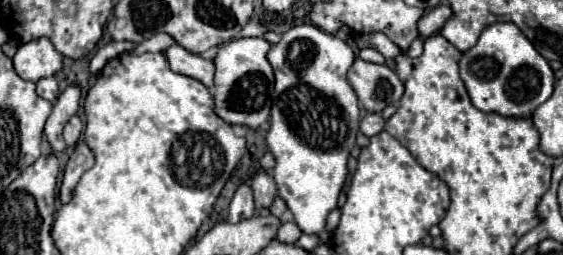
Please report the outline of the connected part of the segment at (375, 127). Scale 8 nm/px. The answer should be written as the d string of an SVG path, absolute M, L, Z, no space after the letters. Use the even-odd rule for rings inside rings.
M367 114L363 120L361 120L361 132L365 136L373 136L373 134L379 134L385 126L385 120L381 114Z

